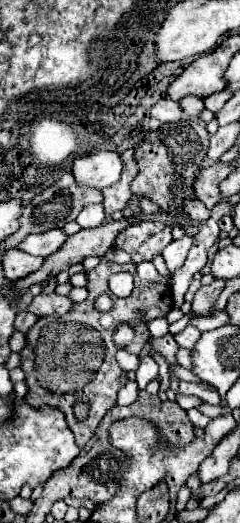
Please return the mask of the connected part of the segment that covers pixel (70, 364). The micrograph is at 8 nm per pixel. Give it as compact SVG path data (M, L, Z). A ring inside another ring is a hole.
M100 262L100 264L98 264L98 266L94 268L94 270L90 270L90 272L86 274L86 276L88 276L88 286L86 286L86 290L88 290L88 300L86 300L86 302L82 302L82 304L74 304L74 306L70 308L70 312L68 312L68 314L64 314L64 316L40 316L40 318L38 318L38 322L36 322L36 324L34 324L34 326L32 326L32 328L30 328L28 332L26 332L26 346L24 346L22 350L20 350L20 362L22 362L22 370L24 370L24 374L26 374L26 384L28 384L28 394L26 394L26 400L28 400L28 402L30 402L30 404L32 404L34 408L40 408L40 406L54 406L54 408L60 408L60 410L62 410L62 412L66 414L66 420L68 420L68 426L70 426L70 430L74 432L74 436L76 436L76 444L78 444L80 448L84 448L84 444L86 444L86 442L88 442L88 440L92 438L92 434L94 434L94 430L96 430L96 426L98 426L98 424L100 424L100 420L104 418L104 414L106 414L106 412L108 412L108 410L110 410L110 408L114 406L114 400L116 400L116 392L118 392L118 388L120 388L120 386L124 386L124 384L128 382L128 380L126 380L126 372L124 372L124 370L120 370L120 366L118 366L118 362L116 362L116 358L114 358L114 356L116 356L116 352L118 352L118 348L116 348L116 344L114 344L114 332L116 332L116 328L118 328L120 324L130 324L130 326L134 328L134 340L132 340L132 342L128 344L128 352L132 352L132 354L140 354L140 350L144 348L144 344L146 344L146 342L150 340L150 332L148 332L148 326L146 326L146 322L150 322L150 320L154 320L154 318L166 318L166 314L168 314L168 312L172 310L172 306L174 306L174 300L172 300L172 290L170 290L170 286L168 286L168 284L158 284L158 282L150 282L150 280L142 280L140 276L136 276L136 264L134 264L134 262L128 262L128 264L122 264L122 266L120 266L120 264L114 264L114 262ZM120 270L126 270L126 272L130 272L130 274L134 276L134 290L132 290L132 294L130 294L128 298L116 298L116 296L112 296L112 300L114 300L114 308L112 308L110 312L98 312L98 310L94 310L94 308L92 308L92 304L94 304L94 300L96 300L96 298L98 298L100 294L108 294L108 276L110 276L110 274L116 274L116 272L120 272ZM138 310L144 310L144 312L146 312L146 316L144 316L144 320L146 320L146 322L138 322ZM76 402L92 402L92 414L88 414L88 418L86 418L84 422L80 422L80 420L76 418L76 414L74 414L74 404L76 404Z

